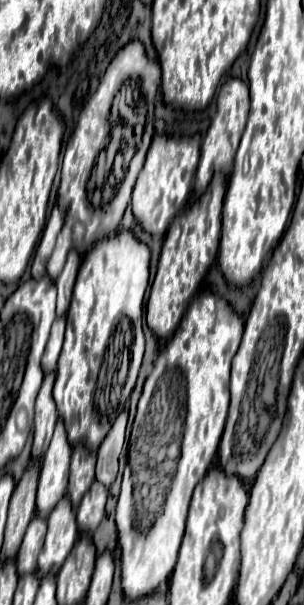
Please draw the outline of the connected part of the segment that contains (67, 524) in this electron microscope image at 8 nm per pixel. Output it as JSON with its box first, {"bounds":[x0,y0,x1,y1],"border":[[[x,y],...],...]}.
{"bounds":[38,497,78,577],"border":[[[62,497],[48,517],[48,533],[38,557],[38,575],[42,577],[46,575],[46,571],[56,573],[62,567],[76,539],[78,539],[78,525],[74,519],[74,509],[70,505],[70,499]]]}

